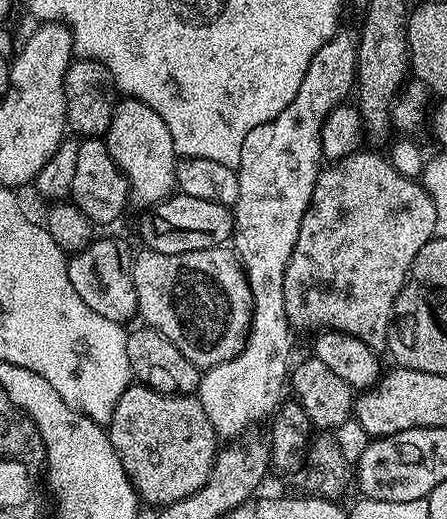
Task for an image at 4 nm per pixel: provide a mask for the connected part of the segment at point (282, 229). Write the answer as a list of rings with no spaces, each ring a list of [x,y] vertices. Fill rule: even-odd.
[[[355,28],[337,29],[334,36],[322,47],[318,47],[314,59],[310,59],[310,67],[306,67],[302,75],[302,87],[298,87],[298,95],[290,99],[290,103],[277,117],[254,127],[246,135],[246,139],[242,139],[240,163],[236,169],[238,199],[234,206],[230,245],[237,261],[244,269],[252,292],[252,326],[248,328],[244,349],[237,357],[231,357],[228,361],[203,370],[198,390],[202,407],[214,431],[221,438],[235,439],[253,428],[252,421],[260,421],[263,417],[271,418],[277,412],[276,404],[279,403],[280,396],[286,393],[290,362],[293,360],[292,336],[294,336],[288,323],[284,298],[286,263],[294,251],[294,243],[298,239],[298,227],[302,227],[302,215],[306,215],[306,207],[314,195],[316,180],[322,168],[324,152],[320,132],[337,105],[349,100],[348,92],[353,92],[356,84],[357,44],[358,33]]]

